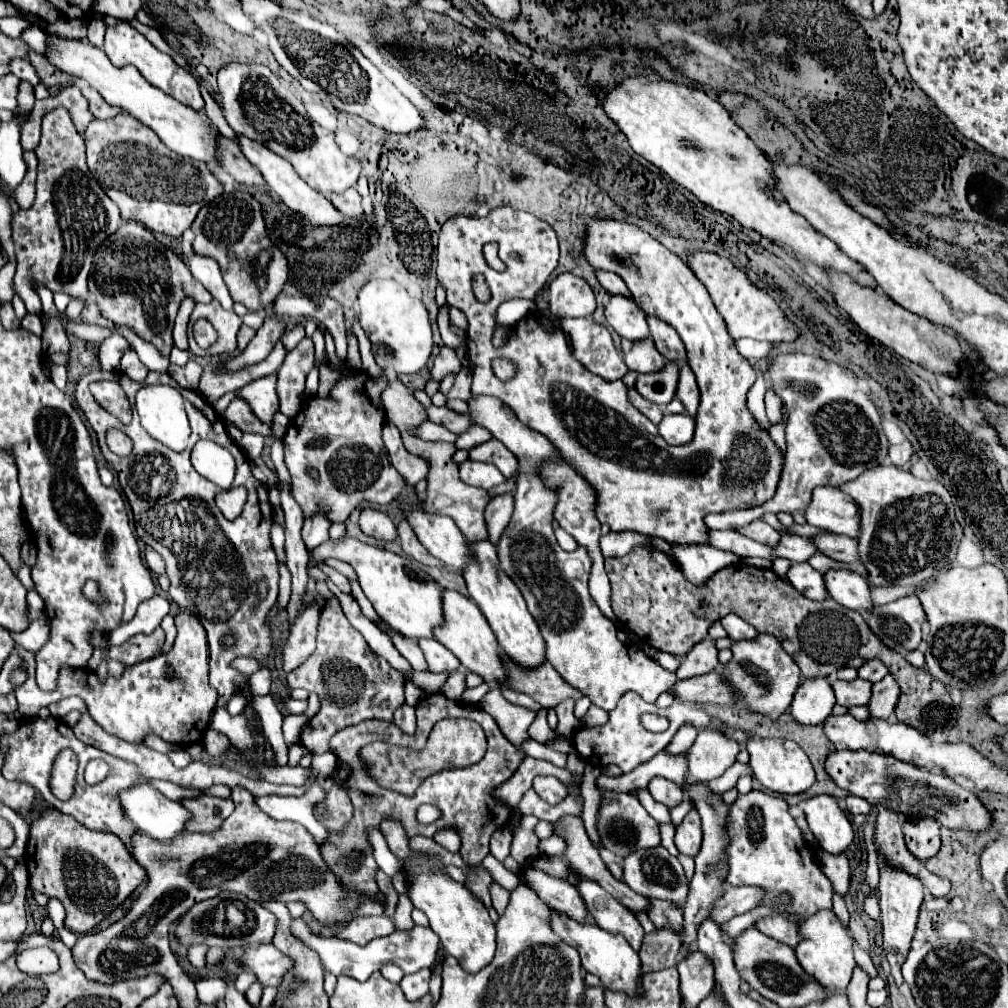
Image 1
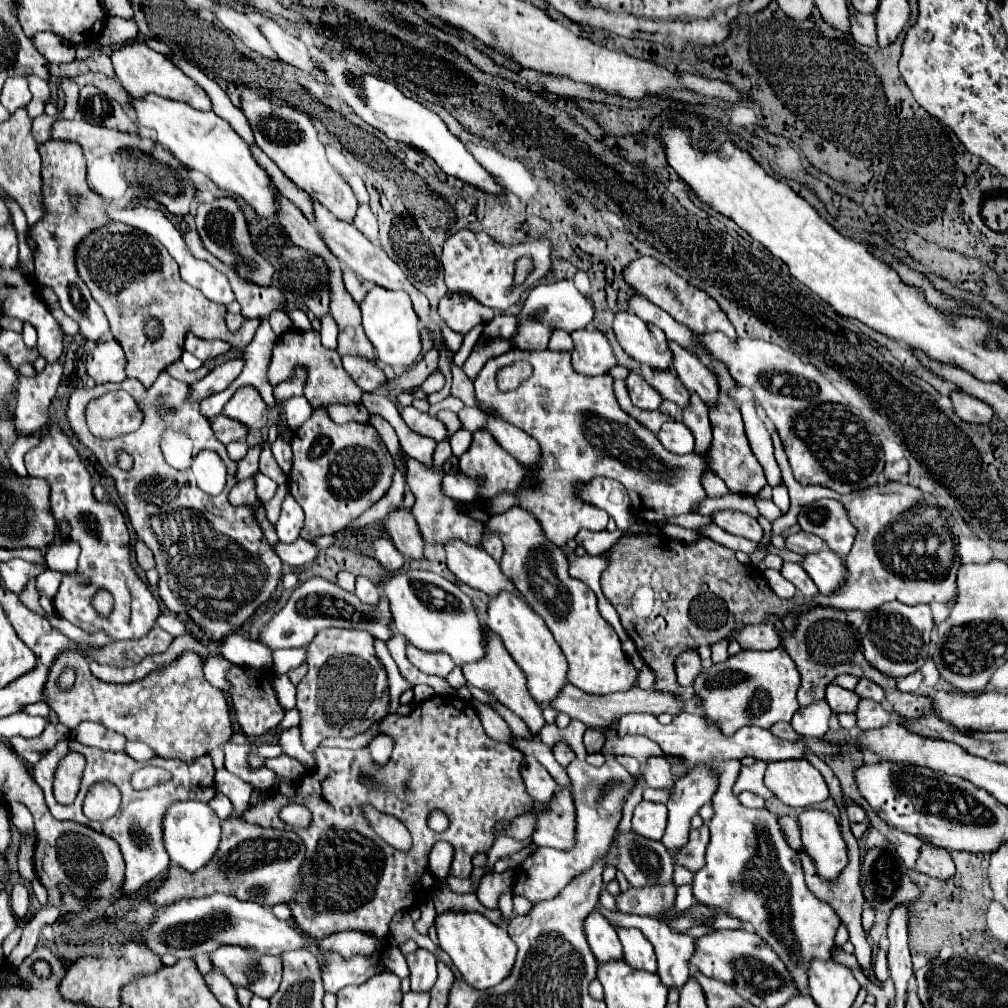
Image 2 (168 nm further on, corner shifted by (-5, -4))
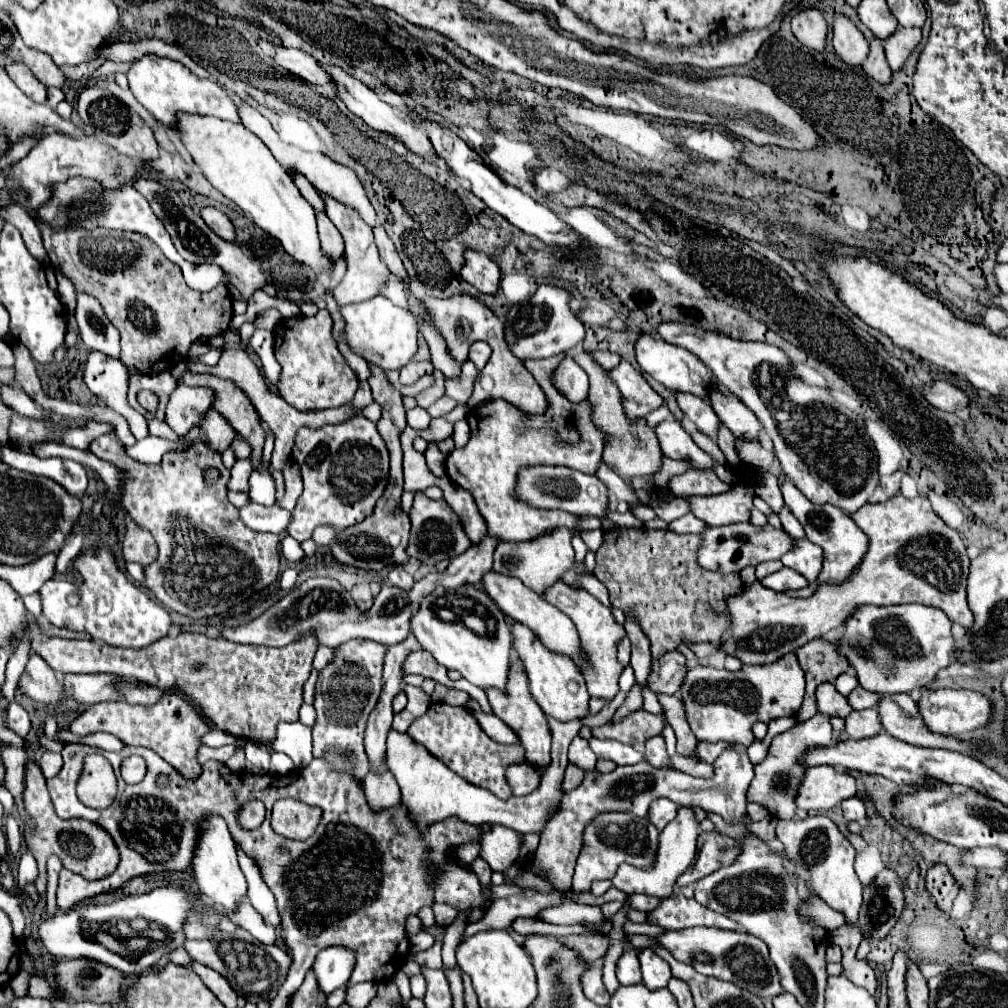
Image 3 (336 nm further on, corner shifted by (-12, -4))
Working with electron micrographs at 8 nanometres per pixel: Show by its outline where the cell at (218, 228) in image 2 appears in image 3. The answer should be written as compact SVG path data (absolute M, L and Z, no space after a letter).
M202 208L202 218L214 234L218 234L220 238L224 238L228 242L236 242L234 224L230 222L230 218L224 212L220 212L218 208Z

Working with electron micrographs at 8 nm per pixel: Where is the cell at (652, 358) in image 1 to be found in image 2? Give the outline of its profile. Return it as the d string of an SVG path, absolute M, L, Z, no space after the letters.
M653 370L651 386L653 386L665 400L671 400L671 402L677 404L681 410L689 406L691 394L687 392L687 388L681 384L681 380L679 380L673 372L669 372L669 370Z

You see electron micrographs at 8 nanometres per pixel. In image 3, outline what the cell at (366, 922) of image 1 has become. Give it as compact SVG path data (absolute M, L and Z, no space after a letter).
M328 946L320 950L314 962L314 972L320 990L330 994L340 988L352 974L356 966L356 954L346 946Z

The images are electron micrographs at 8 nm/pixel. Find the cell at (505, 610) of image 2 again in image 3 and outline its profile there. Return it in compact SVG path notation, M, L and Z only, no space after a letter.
M512 622L512 636L514 636L514 650L520 656L520 660L524 662L524 668L528 672L528 680L530 680L530 694L534 696L534 700L540 704L540 708L544 710L546 716L552 716L556 720L574 720L574 718L582 718L588 712L588 692L586 692L586 684L582 674L578 672L574 660L570 660L570 656L562 656L550 648L546 648L540 638L524 624Z

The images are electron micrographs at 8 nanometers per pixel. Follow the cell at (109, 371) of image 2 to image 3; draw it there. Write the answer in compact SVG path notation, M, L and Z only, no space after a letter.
M90 352L86 368L84 368L84 382L92 390L92 394L104 398L106 406L120 412L136 438L148 436L148 424L142 414L134 412L126 402L128 392L128 368L112 356L102 352Z

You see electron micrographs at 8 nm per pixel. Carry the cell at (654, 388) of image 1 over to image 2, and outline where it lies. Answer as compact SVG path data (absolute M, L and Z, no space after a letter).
M629 372L629 376L625 378L631 402L641 408L641 410L657 410L659 404L663 402L663 398L659 396L659 392L655 392L639 374Z

